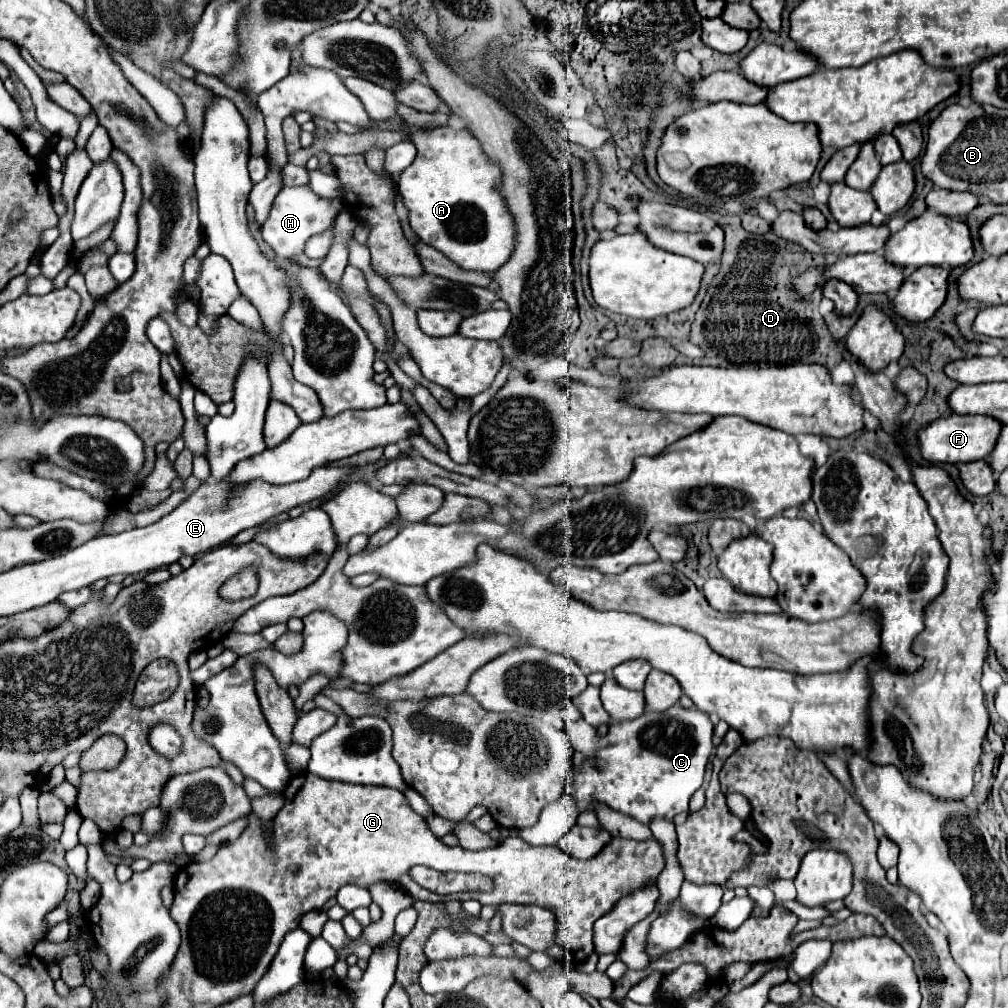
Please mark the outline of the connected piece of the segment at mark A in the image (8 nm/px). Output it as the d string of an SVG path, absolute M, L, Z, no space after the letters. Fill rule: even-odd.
M399 116L389 121L393 125L393 131L409 136L415 143L415 147L419 149L413 165L409 165L401 173L401 181L399 181L401 197L405 201L405 207L409 209L409 223L411 223L411 229L417 233L417 237L425 245L431 245L437 251L441 251L447 259L451 259L461 269L493 273L501 265L505 265L509 255L513 255L515 251L517 229L515 229L515 219L505 203L505 197L501 195L501 187L499 187L501 169L485 155L485 151L481 149L481 143L467 129L453 131L451 127L437 127L431 131L411 133L399 127L403 123Z

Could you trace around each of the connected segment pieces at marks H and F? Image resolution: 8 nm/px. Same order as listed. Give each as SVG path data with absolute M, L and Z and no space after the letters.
M295 185L295 187L283 187L279 191L279 195L273 201L273 207L269 211L267 221L261 227L263 239L265 243L269 243L269 247L277 253L277 257L281 259L289 259L295 255L301 255L305 249L307 239L321 235L323 231L327 231L337 213L343 209L343 201L341 199L323 199L317 193L311 191L309 185Z
M949 413L925 429L919 431L919 445L921 453L927 461L935 463L969 463L977 459L987 459L997 445L999 433L1001 433L1001 423L993 419L991 415L957 415Z

